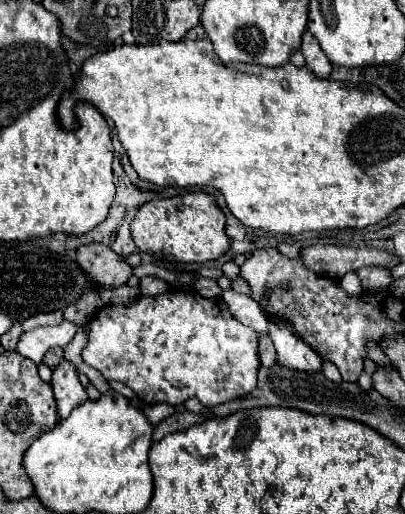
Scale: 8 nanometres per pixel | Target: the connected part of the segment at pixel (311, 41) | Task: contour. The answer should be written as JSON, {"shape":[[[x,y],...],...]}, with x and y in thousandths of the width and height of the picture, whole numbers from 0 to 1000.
{"shape":[[[756,60],[746,68],[746,91],[741,99],[756,111],[756,126],[780,142],[780,150],[810,150],[820,138],[820,123],[810,119],[810,111],[800,107],[800,99],[785,88],[785,76],[770,72],[765,60]]]}

